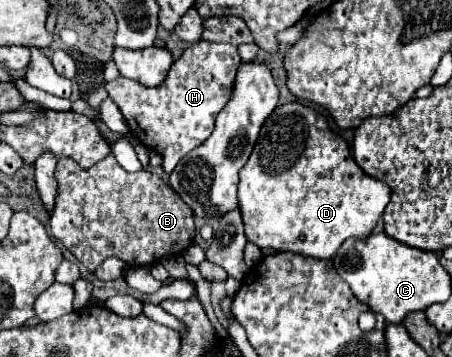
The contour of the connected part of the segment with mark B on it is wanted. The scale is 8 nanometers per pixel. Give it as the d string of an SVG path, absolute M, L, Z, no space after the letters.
M108 155L90 169L82 169L76 161L60 159L56 164L55 178L58 181L58 199L50 215L50 231L54 239L62 241L62 245L90 273L94 273L94 269L108 257L118 257L130 267L158 263L164 257L184 253L194 241L196 227L192 209L178 197L178 193L174 193L168 183L146 169L128 173L116 163L114 155Z

